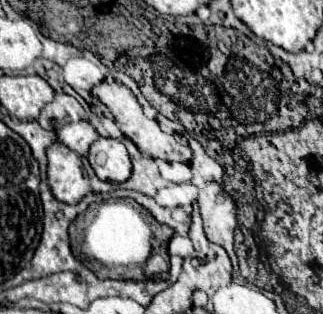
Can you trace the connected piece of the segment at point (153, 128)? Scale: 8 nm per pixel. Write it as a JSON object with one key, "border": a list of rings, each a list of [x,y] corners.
{"border":[[[102,81],[92,89],[92,95],[100,101],[96,106],[92,105],[93,111],[102,112],[106,115],[103,124],[110,137],[119,138],[121,141],[128,137],[148,157],[160,157],[164,161],[182,161],[182,163],[188,163],[192,159],[192,149],[184,141],[178,141],[176,135],[164,133],[156,119],[148,119],[140,107],[140,103],[136,101],[134,93],[126,85]]]}

